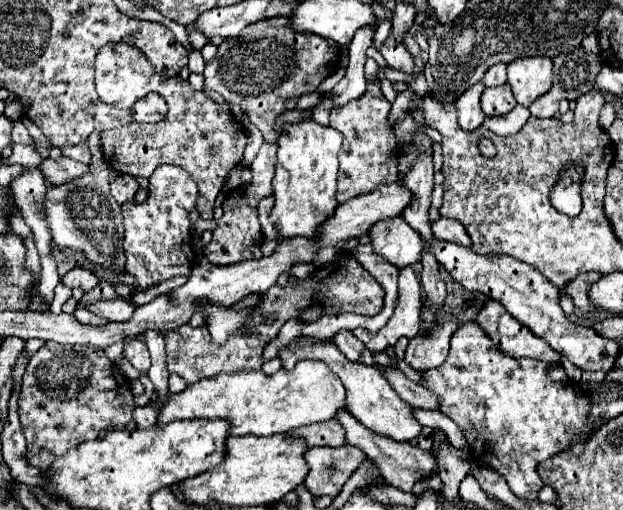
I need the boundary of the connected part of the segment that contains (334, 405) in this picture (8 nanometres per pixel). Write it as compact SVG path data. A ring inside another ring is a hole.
M146 330L144 342L152 356L152 368L148 378L152 380L158 400L164 402L158 424L172 420L192 420L192 418L224 418L232 424L232 436L272 436L278 432L290 432L300 426L314 422L324 422L336 416L344 408L344 386L332 370L320 360L300 360L292 370L280 368L276 374L268 376L262 370L244 370L216 374L212 378L202 378L196 384L190 384L180 394L168 394L168 370L166 370L166 340L156 330ZM260 430L260 432L254 432Z

